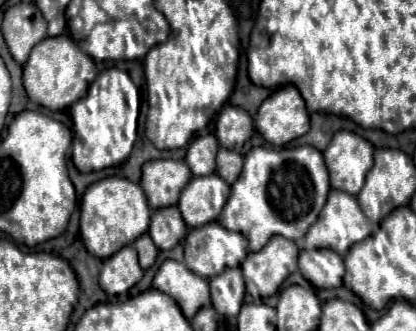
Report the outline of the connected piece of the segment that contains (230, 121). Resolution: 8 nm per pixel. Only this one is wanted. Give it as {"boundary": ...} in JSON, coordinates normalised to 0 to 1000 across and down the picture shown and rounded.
{"boundary":[[[541,317],[522,353],[517,408],[531,444],[555,456],[579,456],[579,444],[599,426],[608,402],[603,347],[565,317]]]}

